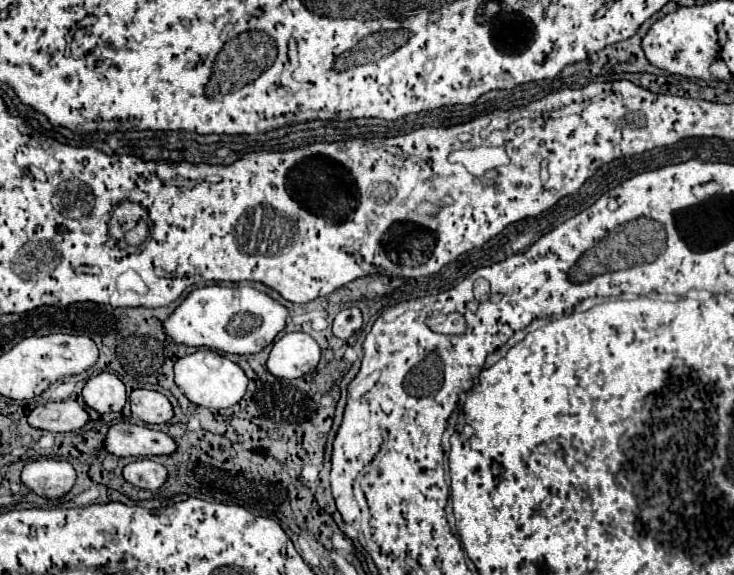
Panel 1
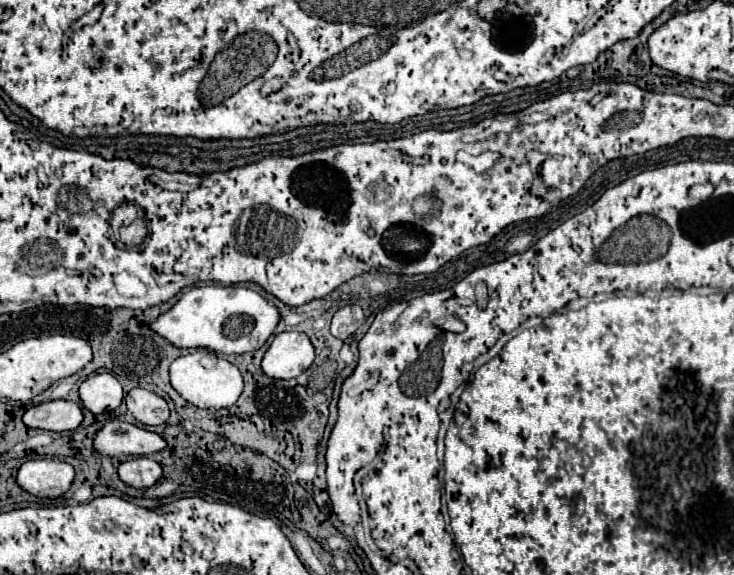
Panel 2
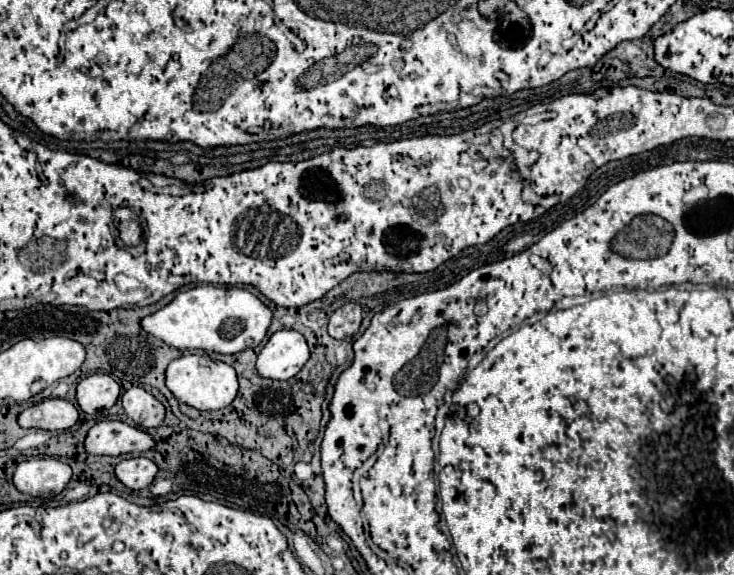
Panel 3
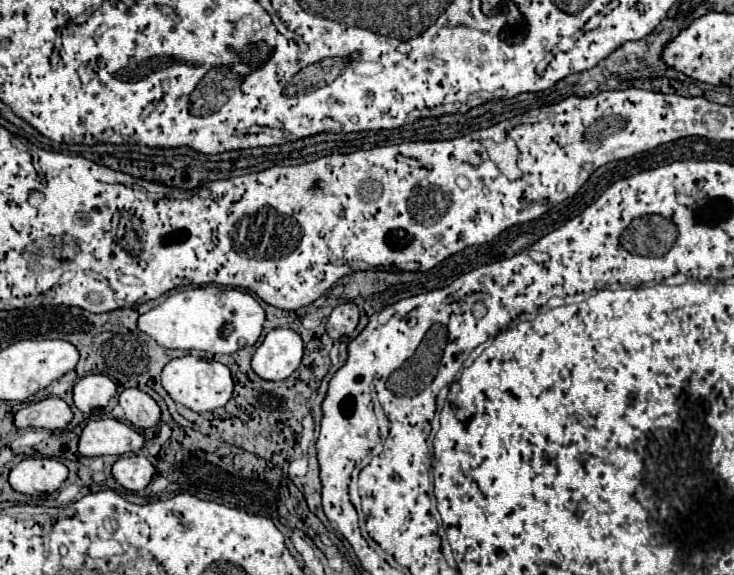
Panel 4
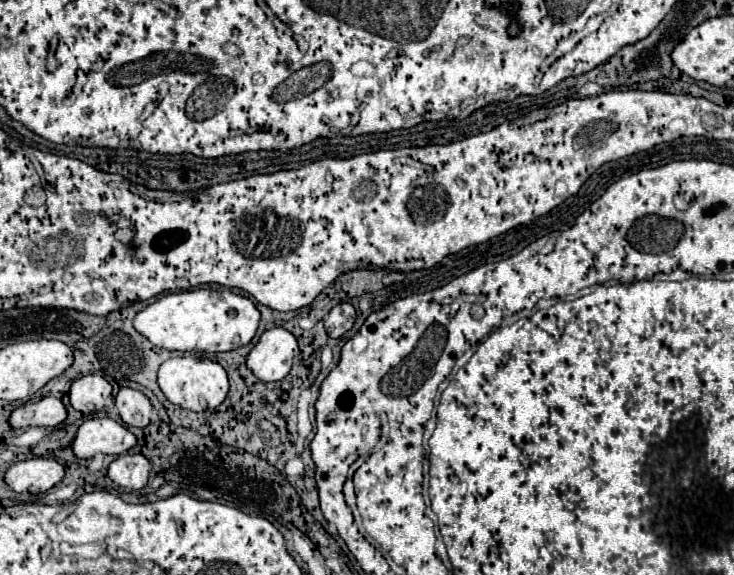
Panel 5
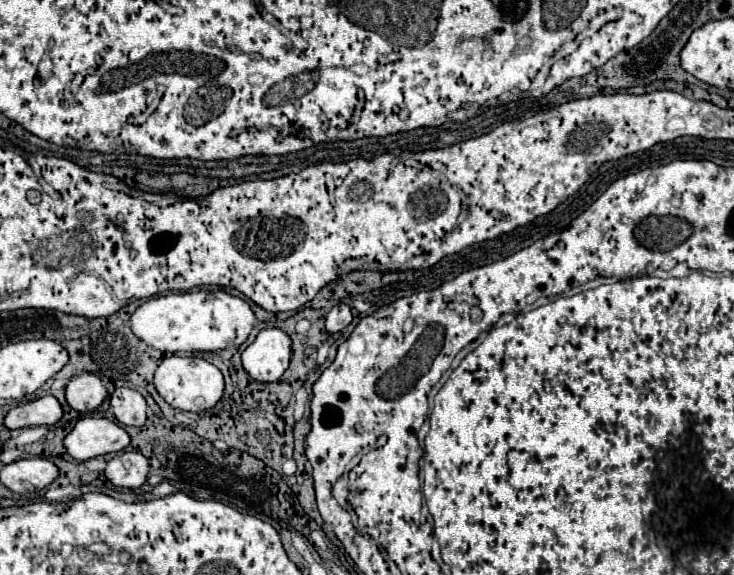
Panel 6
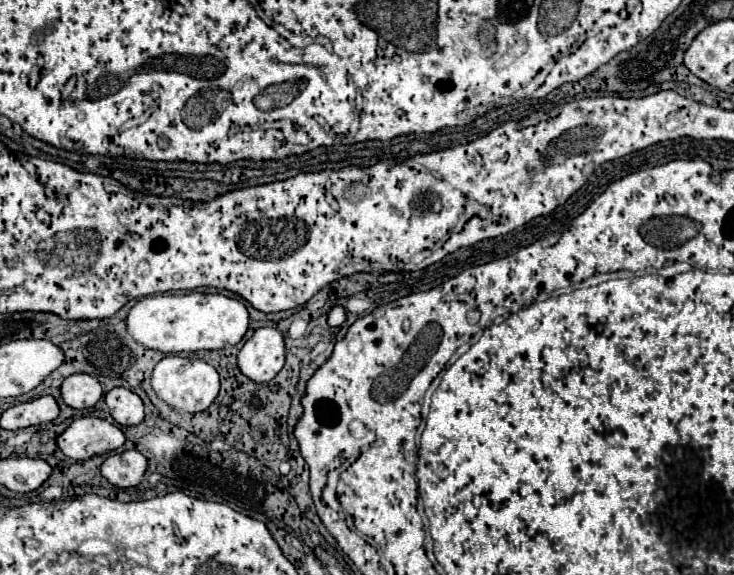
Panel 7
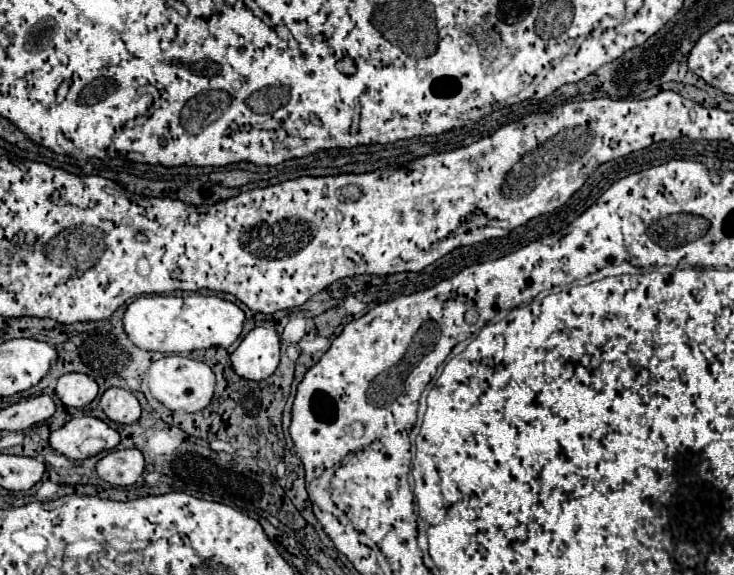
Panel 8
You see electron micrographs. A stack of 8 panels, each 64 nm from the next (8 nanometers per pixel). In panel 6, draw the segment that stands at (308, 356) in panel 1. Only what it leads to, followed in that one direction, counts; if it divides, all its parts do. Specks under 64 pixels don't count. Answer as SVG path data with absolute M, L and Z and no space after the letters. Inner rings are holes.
M264 328L242 352L242 366L258 382L276 382L288 370L290 356L290 336L280 328Z

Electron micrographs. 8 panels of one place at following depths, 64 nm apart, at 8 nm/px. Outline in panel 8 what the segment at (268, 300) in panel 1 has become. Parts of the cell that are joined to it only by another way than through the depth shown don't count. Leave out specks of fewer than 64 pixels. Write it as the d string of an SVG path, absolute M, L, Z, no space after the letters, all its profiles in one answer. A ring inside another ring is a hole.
M181 291L181 296L140 296L136 298L124 314L124 330L128 338L142 350L156 350L162 354L176 354L176 352L192 352L200 348L228 348L232 342L238 340L244 328L244 310L234 302L228 302L216 294L198 294Z

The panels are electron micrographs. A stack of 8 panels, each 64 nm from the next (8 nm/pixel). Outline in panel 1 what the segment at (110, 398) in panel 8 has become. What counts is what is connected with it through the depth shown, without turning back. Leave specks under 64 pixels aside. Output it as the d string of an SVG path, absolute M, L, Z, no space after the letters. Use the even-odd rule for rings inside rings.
M134 390L130 394L130 408L146 424L166 424L174 416L170 400L154 390Z

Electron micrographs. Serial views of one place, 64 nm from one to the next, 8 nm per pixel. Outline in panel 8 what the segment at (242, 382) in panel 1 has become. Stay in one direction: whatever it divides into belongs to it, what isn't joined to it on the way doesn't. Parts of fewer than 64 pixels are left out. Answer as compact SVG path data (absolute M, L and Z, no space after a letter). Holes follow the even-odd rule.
M164 356L150 366L148 372L148 386L156 400L160 400L168 410L182 410L182 412L200 412L204 410L216 390L216 376L212 368L204 362L184 358L184 356Z

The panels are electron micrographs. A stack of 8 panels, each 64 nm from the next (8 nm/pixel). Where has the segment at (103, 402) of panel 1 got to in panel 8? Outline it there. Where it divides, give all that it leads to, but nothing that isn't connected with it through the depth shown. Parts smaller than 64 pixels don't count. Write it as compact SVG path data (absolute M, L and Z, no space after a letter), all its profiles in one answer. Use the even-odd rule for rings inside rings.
M64 374L56 386L58 398L72 408L88 406L98 396L98 392L98 384L86 374Z

